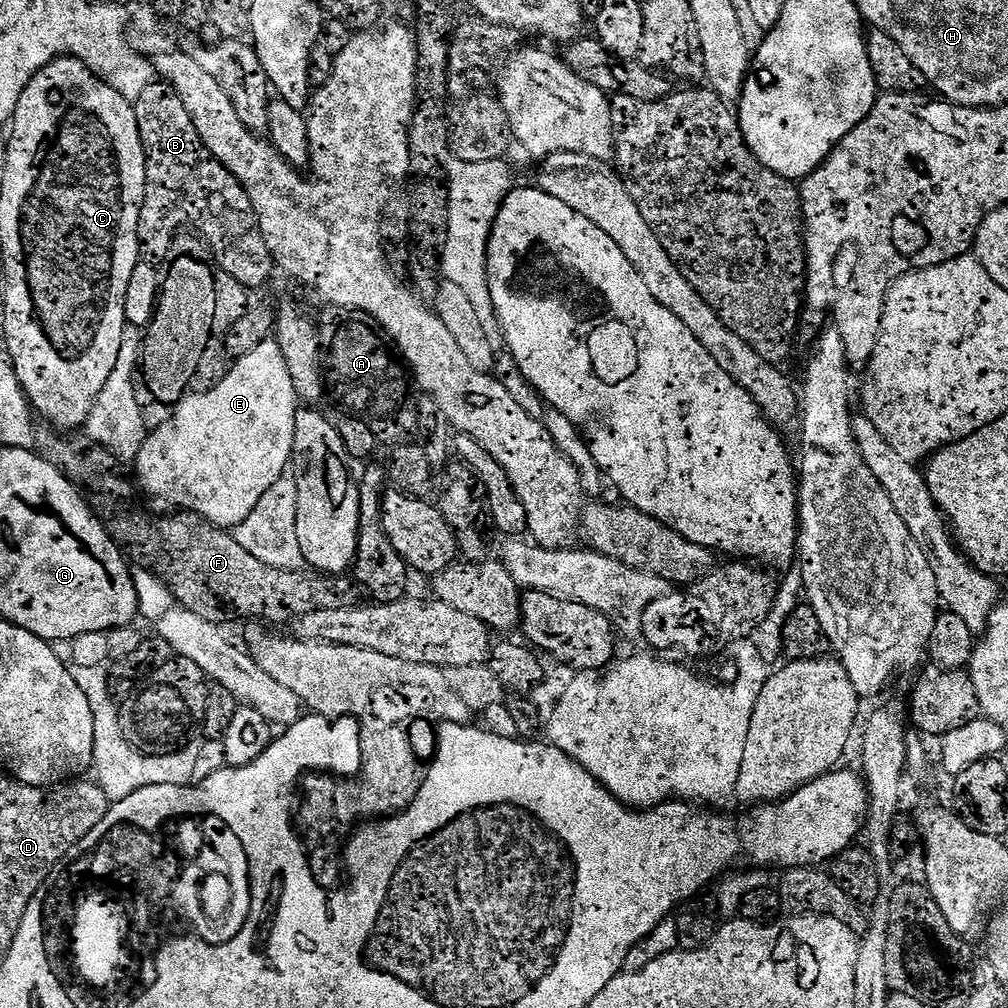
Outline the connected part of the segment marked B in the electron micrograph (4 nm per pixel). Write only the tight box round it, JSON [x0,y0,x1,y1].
[134,82,274,288]

